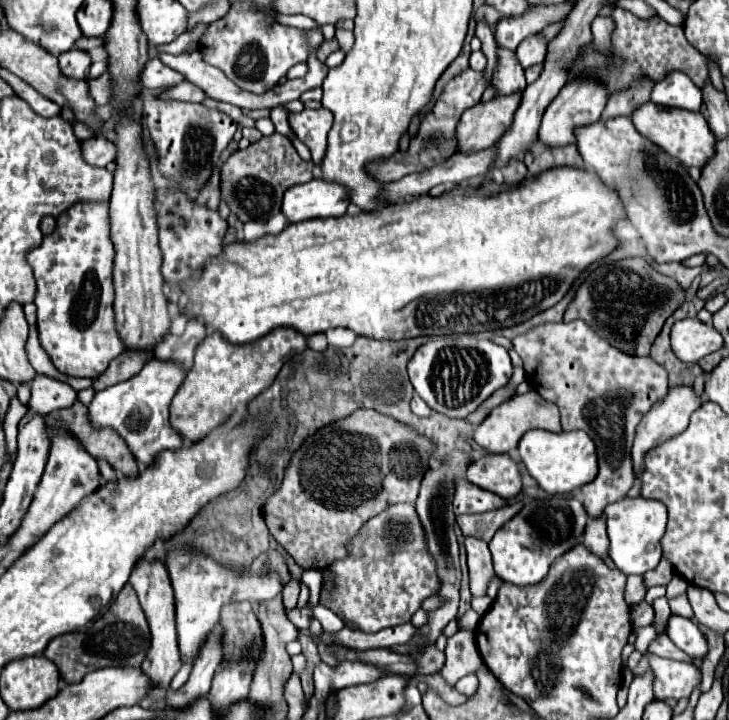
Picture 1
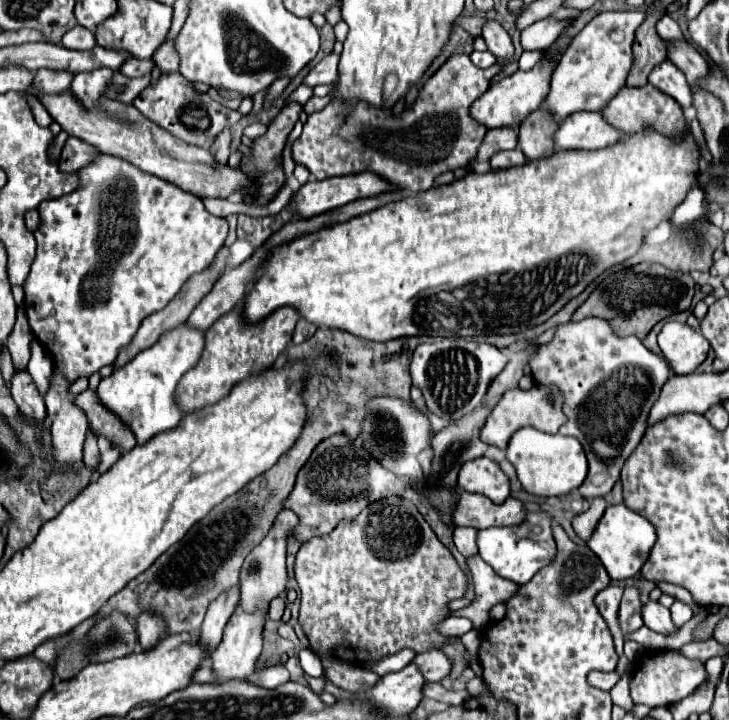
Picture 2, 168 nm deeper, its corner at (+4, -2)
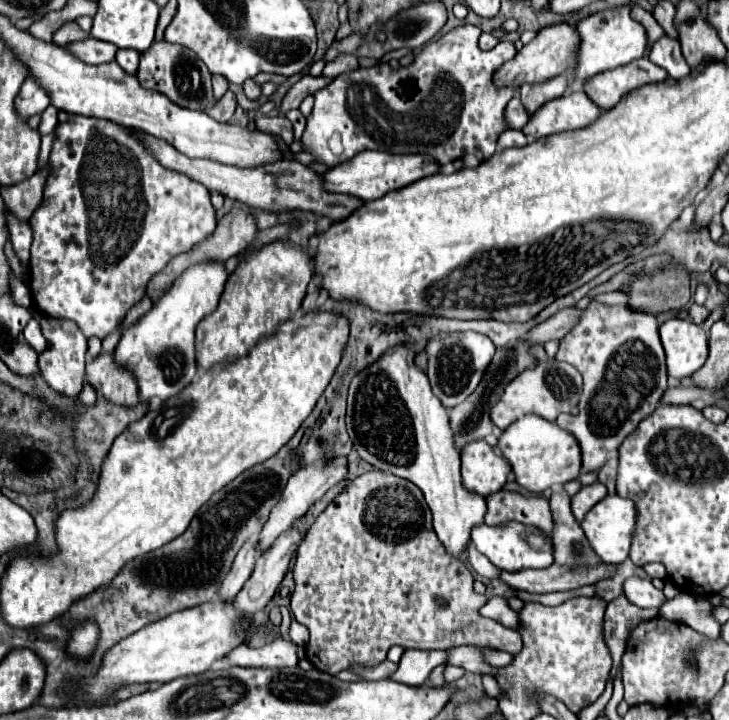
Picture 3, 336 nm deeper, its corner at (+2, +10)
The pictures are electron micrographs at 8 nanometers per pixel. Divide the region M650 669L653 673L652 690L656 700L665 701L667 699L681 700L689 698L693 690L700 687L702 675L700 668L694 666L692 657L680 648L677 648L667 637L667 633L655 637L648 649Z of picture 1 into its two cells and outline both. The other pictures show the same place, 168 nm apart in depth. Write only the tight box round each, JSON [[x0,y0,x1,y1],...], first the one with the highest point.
[[648,633,692,662],[649,654,700,700]]

